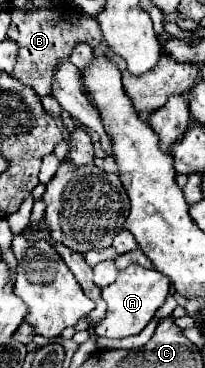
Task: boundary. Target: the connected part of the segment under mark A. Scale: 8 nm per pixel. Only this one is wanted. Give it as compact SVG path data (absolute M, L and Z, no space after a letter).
M131 265L119 273L115 283L103 287L101 293L107 303L107 313L93 327L95 335L109 337L109 339L123 339L123 337L131 337L131 335L141 333L147 327L147 323L155 317L155 311L159 307L163 307L163 303L169 295L169 279L155 269Z

